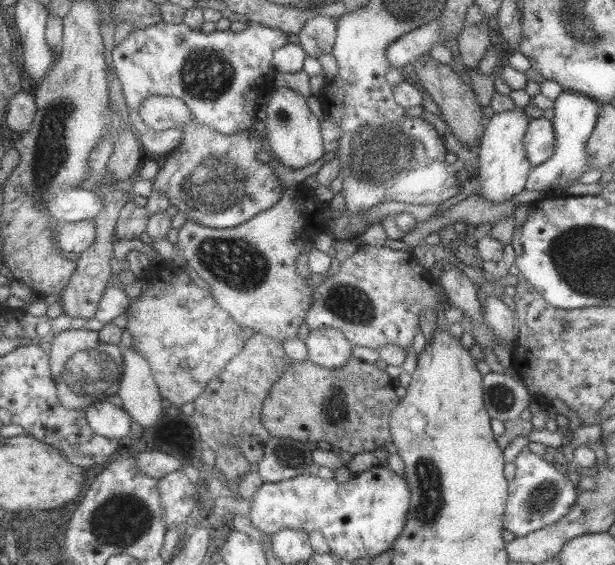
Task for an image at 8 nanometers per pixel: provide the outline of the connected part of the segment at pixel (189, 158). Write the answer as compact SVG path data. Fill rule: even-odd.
M155 95L142 100L139 105L139 116L145 126L154 131L180 128L181 142L163 158L161 170L152 181L151 190L164 194L168 198L168 204L175 206L176 212L185 214L187 221L209 228L231 228L272 207L279 200L282 191L281 182L267 164L257 160L257 153L265 148L264 136L259 125L233 134L221 134L205 127L204 124L196 123L187 105L179 98L169 95Z

